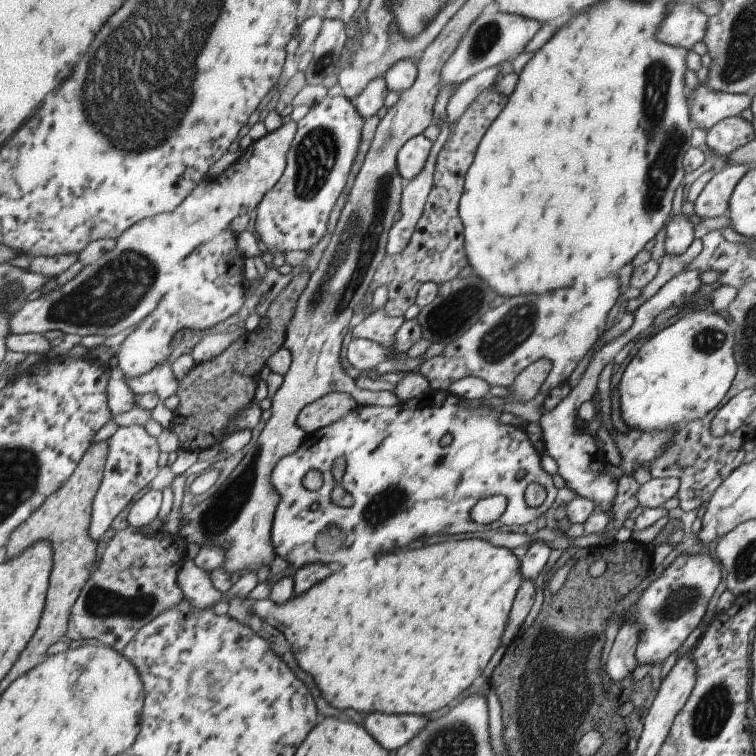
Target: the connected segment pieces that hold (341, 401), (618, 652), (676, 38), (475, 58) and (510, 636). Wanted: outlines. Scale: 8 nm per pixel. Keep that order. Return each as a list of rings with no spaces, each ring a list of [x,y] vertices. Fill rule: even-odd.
[[[332,392],[302,408],[297,417],[297,426],[307,434],[317,432],[352,413],[357,407],[351,395]]]
[[[628,618],[623,622],[622,628],[612,644],[606,671],[610,681],[620,682],[630,674],[633,674],[637,667],[635,651],[639,640],[638,628]]]
[[[678,4],[665,16],[655,38],[663,44],[691,51],[694,44],[704,39],[707,18],[708,16],[697,8],[697,4]]]
[[[496,4],[486,6],[478,19],[464,34],[455,52],[444,64],[440,74],[442,88],[454,86],[452,90],[456,91],[468,78],[479,74],[481,71],[500,65],[505,61],[512,61],[524,51],[541,26],[538,22],[519,15],[500,13]]]
[[[522,580],[510,611],[510,618],[506,622],[506,630],[502,634],[502,646],[507,647],[516,638],[516,635],[520,633],[522,623],[526,620],[526,616],[530,614],[530,608],[534,604],[536,594],[534,584],[534,580]]]

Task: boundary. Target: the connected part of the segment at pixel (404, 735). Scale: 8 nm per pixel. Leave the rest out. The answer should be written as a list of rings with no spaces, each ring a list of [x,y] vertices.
[[[368,714],[364,718],[364,728],[376,738],[378,744],[382,744],[386,750],[398,750],[406,742],[410,742],[414,736],[426,728],[424,716],[402,714],[390,716],[390,714]]]

